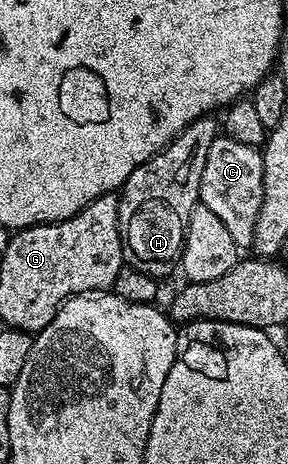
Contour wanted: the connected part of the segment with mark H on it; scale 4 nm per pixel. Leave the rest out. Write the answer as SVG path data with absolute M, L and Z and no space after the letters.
M218 117L199 118L186 126L161 153L155 154L148 162L136 168L129 180L125 180L118 199L119 231L123 237L123 261L126 265L157 279L162 279L163 274L171 274L174 270L176 273L183 260L183 241L187 235L189 216L193 208L200 205L201 172L205 172L209 148L213 148L215 139L220 137L220 134L221 122Z

